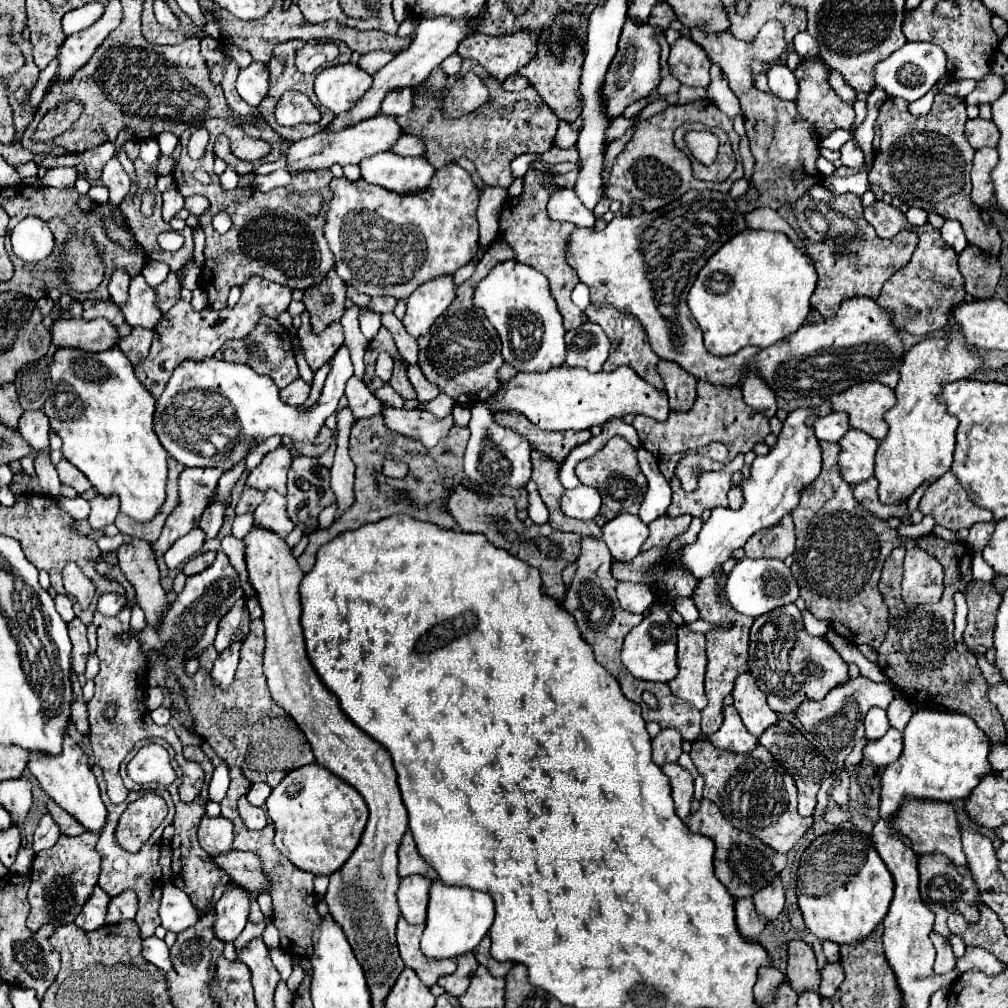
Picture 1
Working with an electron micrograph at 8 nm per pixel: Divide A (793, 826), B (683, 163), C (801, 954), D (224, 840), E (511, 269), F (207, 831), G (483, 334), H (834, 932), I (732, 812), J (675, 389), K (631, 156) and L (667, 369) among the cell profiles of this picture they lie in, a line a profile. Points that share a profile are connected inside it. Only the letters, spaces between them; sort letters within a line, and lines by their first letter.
A I
B K
C
D F
E
G
H
J L

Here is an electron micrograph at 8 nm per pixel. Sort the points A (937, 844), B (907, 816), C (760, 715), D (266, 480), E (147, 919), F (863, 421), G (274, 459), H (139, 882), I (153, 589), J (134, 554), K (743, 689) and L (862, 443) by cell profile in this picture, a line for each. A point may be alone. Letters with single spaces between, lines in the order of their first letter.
A B
C K
D G
E H
F
I J
L

